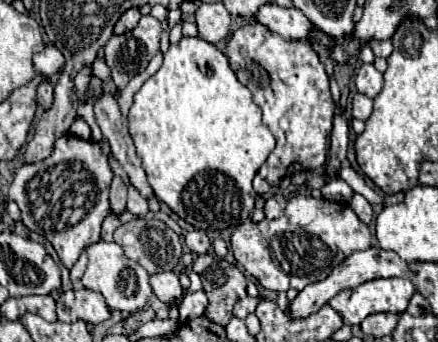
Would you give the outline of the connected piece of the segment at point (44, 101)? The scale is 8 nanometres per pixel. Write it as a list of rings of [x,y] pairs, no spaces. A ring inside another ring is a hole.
[[[49,81],[41,83],[39,89],[37,89],[37,99],[39,99],[39,105],[43,109],[49,109],[51,103],[53,103],[53,85]]]

